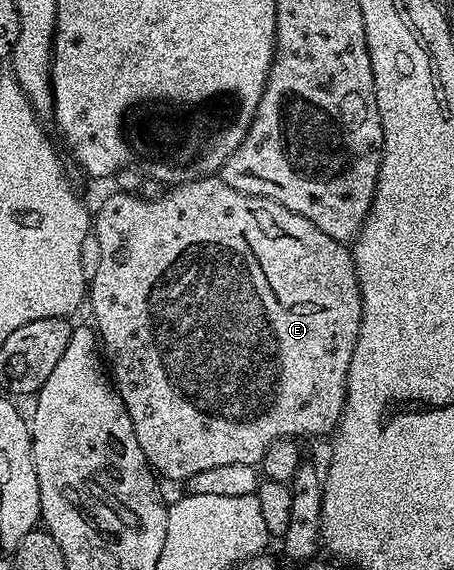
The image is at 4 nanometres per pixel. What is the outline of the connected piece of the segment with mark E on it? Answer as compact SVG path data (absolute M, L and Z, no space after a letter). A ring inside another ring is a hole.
M217 175L185 181L182 185L174 185L164 191L166 193L158 201L148 201L145 195L113 191L113 194L98 207L97 213L95 209L95 216L91 221L91 233L95 241L97 237L97 270L94 273L92 270L91 280L87 285L87 309L89 305L90 311L93 312L94 322L92 321L92 324L95 326L100 344L103 346L104 360L111 370L111 380L117 386L117 393L127 407L127 415L131 415L131 423L135 427L135 439L139 439L139 447L143 447L143 455L149 461L150 469L164 480L166 477L169 481L185 483L190 477L199 475L199 471L208 471L211 467L224 467L226 463L257 465L263 459L267 447L271 447L271 443L276 441L321 437L324 433L329 432L332 434L340 426L341 414L345 412L345 384L349 378L351 355L355 351L357 340L361 334L361 316L363 315L361 288L350 246L346 242L331 239L331 235L319 231L319 227L315 227L315 223L311 223L311 219L303 219L303 215L295 215L295 211L287 211L287 207L283 207L271 199L259 195L247 195L243 191L235 191L235 187L227 187L227 183L223 183L220 176Z

